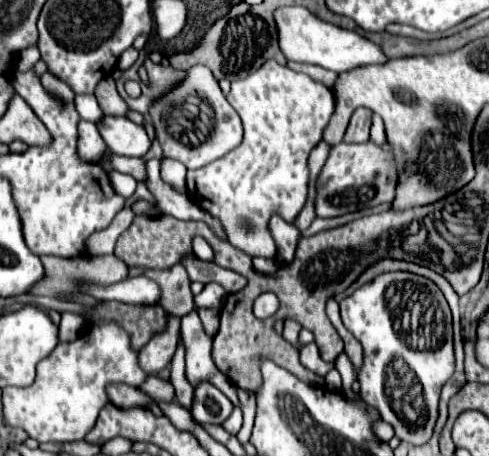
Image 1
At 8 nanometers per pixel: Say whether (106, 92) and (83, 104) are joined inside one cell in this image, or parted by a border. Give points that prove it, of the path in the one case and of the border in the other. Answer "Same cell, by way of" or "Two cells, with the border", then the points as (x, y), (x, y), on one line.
Two cells, with the border (94, 95), (96, 97), (96, 100), (99, 102), (103, 114)

